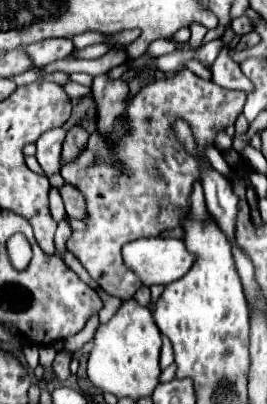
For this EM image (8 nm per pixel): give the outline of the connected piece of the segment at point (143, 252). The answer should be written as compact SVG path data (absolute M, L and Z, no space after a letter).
M148 237L148 239L136 239L128 245L122 247L122 257L124 257L124 263L136 271L136 275L142 279L144 285L154 285L154 283L162 283L162 285L168 285L168 283L174 283L178 281L182 275L188 273L188 269L194 265L196 261L196 255L192 255L184 241L180 239L172 239L172 237Z

